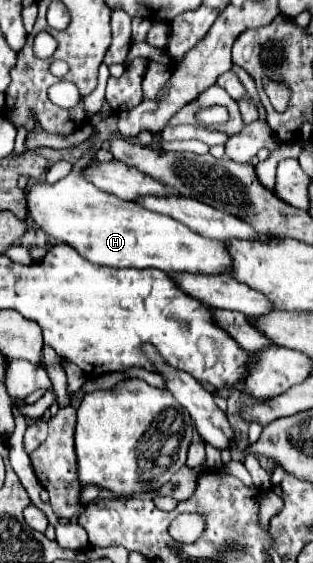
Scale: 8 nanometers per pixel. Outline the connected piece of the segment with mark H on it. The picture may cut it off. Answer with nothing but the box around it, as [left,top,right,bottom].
[27,149,233,274]

